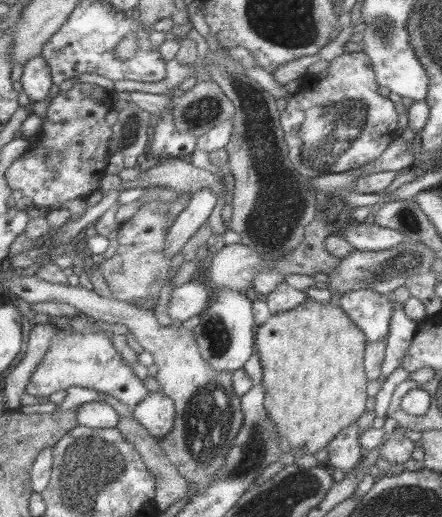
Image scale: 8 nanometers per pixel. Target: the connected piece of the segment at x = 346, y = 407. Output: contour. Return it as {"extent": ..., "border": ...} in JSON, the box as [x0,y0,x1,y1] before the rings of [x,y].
{"extent":[256,299,366,457],"border":[[[306,299],[295,308],[272,314],[258,327],[256,347],[263,368],[264,407],[295,457],[324,449],[366,412],[366,344],[360,327],[335,299],[331,303]]]}

